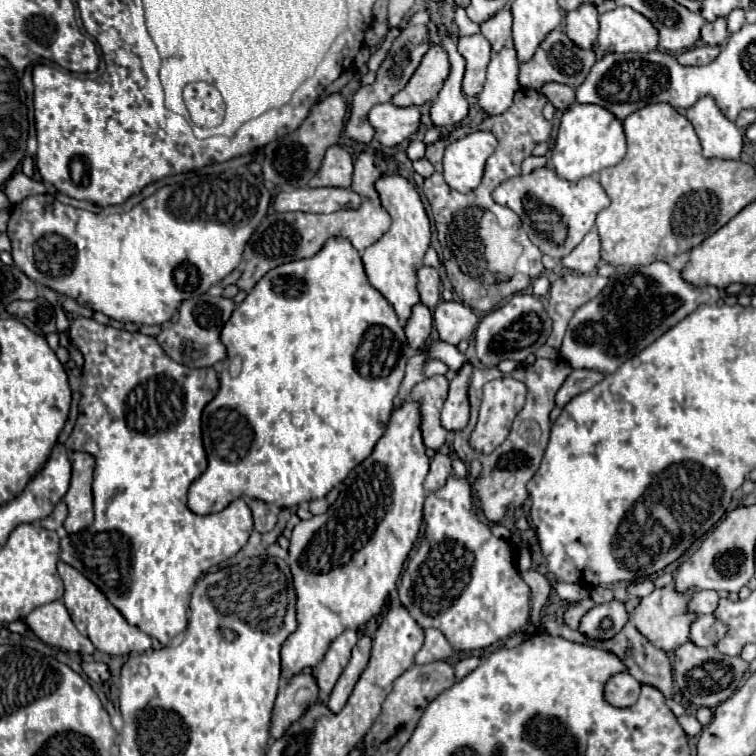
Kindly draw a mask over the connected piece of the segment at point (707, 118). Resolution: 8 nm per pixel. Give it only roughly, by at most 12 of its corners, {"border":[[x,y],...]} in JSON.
{"border":[[713,98],[687,108],[705,158],[739,160],[743,134]]}

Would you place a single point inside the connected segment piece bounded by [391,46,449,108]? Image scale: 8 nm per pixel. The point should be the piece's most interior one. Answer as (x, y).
(425, 84)

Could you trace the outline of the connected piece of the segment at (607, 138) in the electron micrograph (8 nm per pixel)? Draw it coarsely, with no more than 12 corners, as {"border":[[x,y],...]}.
{"border":[[573,104],[549,164],[581,180],[625,156],[625,132],[607,108]]}

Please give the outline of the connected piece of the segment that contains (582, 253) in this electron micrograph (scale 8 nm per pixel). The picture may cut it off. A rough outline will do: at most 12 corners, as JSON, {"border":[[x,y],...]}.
{"border":[[593,230],[561,262],[591,274],[599,260],[599,234]]}

